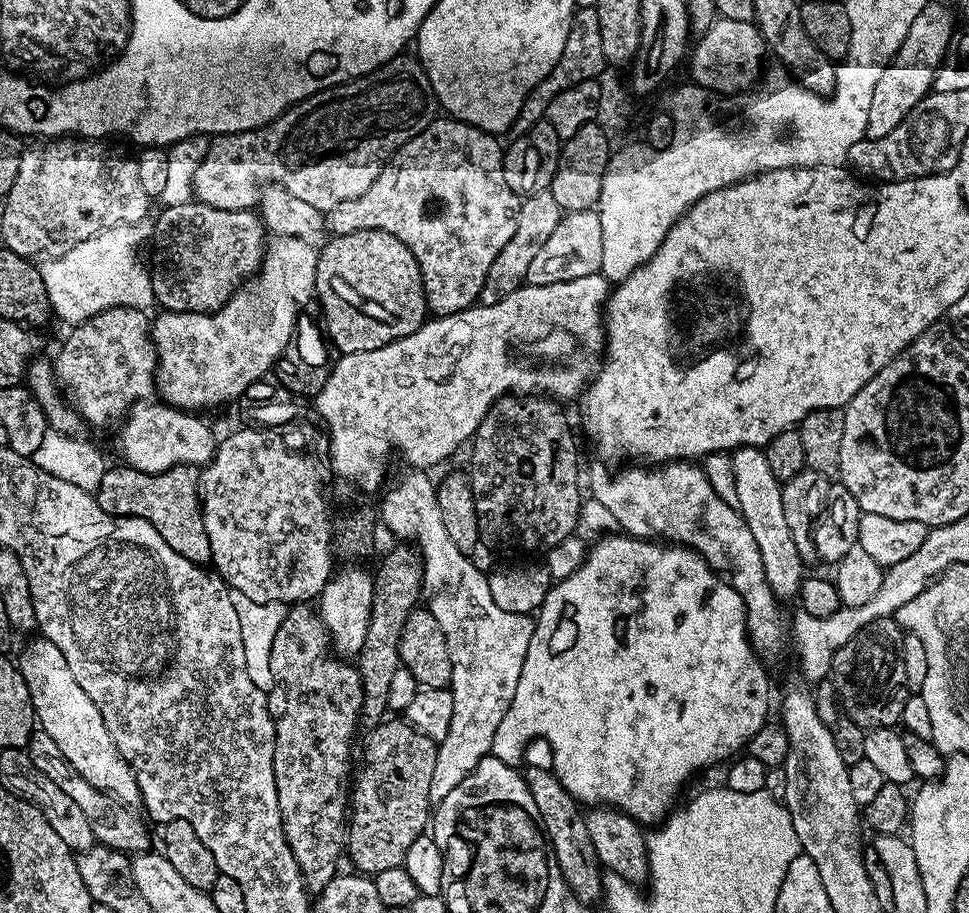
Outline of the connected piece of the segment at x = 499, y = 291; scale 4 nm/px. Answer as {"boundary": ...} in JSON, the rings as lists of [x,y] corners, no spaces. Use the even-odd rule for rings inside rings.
{"boundary":[[[550,190],[535,192],[521,199],[520,209],[516,215],[518,226],[514,226],[514,235],[510,238],[510,242],[502,246],[502,251],[498,254],[498,258],[494,258],[486,274],[486,282],[480,291],[480,304],[502,302],[506,294],[514,294],[514,290],[524,287],[528,279],[528,271],[535,256],[538,255],[538,250],[542,250],[542,245],[550,239],[550,234],[554,234],[561,215],[558,201],[554,199],[554,194]]]}

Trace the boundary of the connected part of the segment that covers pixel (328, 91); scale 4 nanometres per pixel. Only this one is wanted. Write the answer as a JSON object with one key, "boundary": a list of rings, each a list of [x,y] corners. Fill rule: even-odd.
{"boundary":[[[401,54],[396,59],[390,60],[388,64],[383,64],[378,70],[374,70],[365,76],[359,76],[357,80],[347,80],[345,84],[336,84],[333,88],[324,88],[321,92],[315,92],[313,96],[307,96],[262,128],[249,128],[246,132],[226,132],[217,135],[209,143],[208,153],[198,166],[198,170],[194,170],[192,194],[199,203],[214,206],[218,210],[242,210],[247,212],[259,205],[261,188],[269,184],[276,184],[279,188],[290,190],[290,194],[294,194],[294,198],[302,198],[302,202],[307,202],[308,205],[314,206],[314,210],[326,214],[330,210],[334,210],[334,206],[340,205],[341,202],[350,202],[350,198],[358,198],[358,194],[366,194],[366,190],[370,190],[370,186],[374,186],[378,174],[384,169],[385,164],[391,160],[393,154],[406,142],[410,142],[410,138],[422,134],[422,130],[426,130],[426,126],[430,126],[432,121],[437,119],[437,116],[436,91],[432,89],[432,83],[426,74],[426,70],[420,65],[419,59],[412,57],[411,60],[408,54]]]}

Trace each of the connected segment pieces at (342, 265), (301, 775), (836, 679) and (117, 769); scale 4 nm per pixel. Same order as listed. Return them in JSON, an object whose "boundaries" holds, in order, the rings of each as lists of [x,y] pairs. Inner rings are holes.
{"boundaries":[[[[363,228],[350,234],[332,236],[329,244],[319,249],[316,257],[315,299],[320,299],[324,311],[322,324],[331,347],[340,354],[378,350],[395,340],[414,334],[429,315],[424,283],[414,254],[398,238],[373,228]]],[[[307,603],[293,604],[285,611],[284,620],[278,626],[278,634],[274,636],[274,646],[270,652],[270,670],[274,670],[274,686],[266,693],[268,697],[268,709],[274,722],[274,780],[278,790],[278,806],[282,814],[282,824],[286,834],[288,845],[294,854],[300,873],[304,879],[305,886],[308,887],[309,893],[319,894],[324,887],[333,880],[338,874],[336,868],[340,864],[340,856],[346,852],[346,817],[350,812],[350,776],[348,780],[348,771],[352,768],[352,739],[356,736],[356,728],[361,727],[360,711],[362,710],[362,678],[360,677],[359,667],[350,665],[341,657],[334,654],[330,647],[328,631],[326,626],[320,620],[320,613],[315,607]]],[[[887,616],[870,622],[870,626],[862,626],[838,654],[832,656],[832,671],[830,679],[836,687],[838,703],[845,716],[848,716],[862,729],[896,728],[901,723],[903,707],[909,698],[906,686],[906,669],[902,667],[902,642],[905,629],[901,628],[900,621]]],[[[28,646],[22,647],[18,667],[20,677],[26,682],[32,699],[32,711],[39,731],[50,734],[62,750],[62,758],[74,766],[90,786],[99,792],[113,796],[120,804],[136,806],[141,803],[140,787],[136,781],[136,771],[122,758],[106,722],[102,722],[100,707],[92,701],[90,694],[78,686],[78,678],[70,671],[61,652],[32,652]]]]}

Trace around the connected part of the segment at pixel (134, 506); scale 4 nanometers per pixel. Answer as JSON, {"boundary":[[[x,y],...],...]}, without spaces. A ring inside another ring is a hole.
{"boundary":[[[175,464],[165,472],[146,474],[137,468],[119,467],[109,467],[102,474],[102,482],[94,493],[98,506],[102,506],[102,510],[106,510],[106,514],[114,517],[137,516],[150,522],[150,526],[154,526],[154,530],[158,530],[158,534],[162,534],[162,538],[166,538],[166,546],[170,546],[170,550],[182,554],[182,558],[186,558],[190,562],[201,566],[207,565],[211,561],[212,555],[210,554],[210,538],[206,538],[206,526],[204,525],[200,490],[201,469],[194,464]]]}

